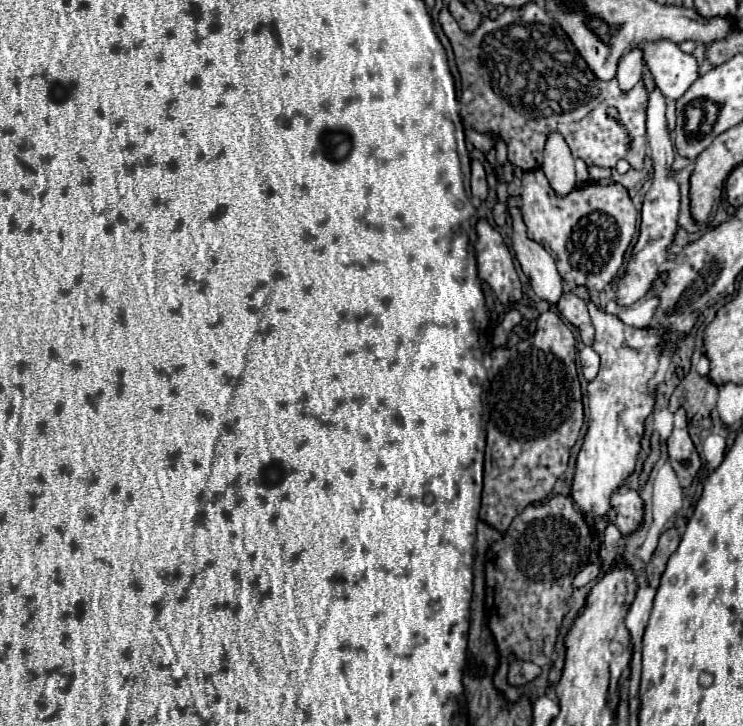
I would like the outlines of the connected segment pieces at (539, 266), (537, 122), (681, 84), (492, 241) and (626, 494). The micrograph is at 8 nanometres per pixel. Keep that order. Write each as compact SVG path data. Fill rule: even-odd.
M509 198L509 208L513 216L513 248L521 270L529 276L533 292L541 300L555 304L563 294L563 280L555 268L555 262L541 244L527 238L525 224L519 214L519 198Z
M537 2L525 4L523 8L507 8L497 20L485 18L481 26L473 34L465 34L447 8L441 10L439 22L443 32L451 40L457 68L461 74L461 120L465 128L477 130L481 134L493 134L501 138L509 148L509 162L523 172L537 170L543 158L543 140L545 134L559 132L571 148L573 158L581 158L587 166L615 168L615 164L625 158L631 168L643 168L643 158L647 152L647 90L643 82L639 82L633 90L621 92L617 80L601 82L587 68L583 58L577 54L577 48L563 32L561 24ZM613 106L617 110L617 120L607 114L607 108ZM485 126L495 126L495 132L489 132Z
M671 40L641 42L641 44L637 44L637 48L641 48L641 52L643 52L643 62L647 64L647 68L653 76L655 88L659 88L661 94L667 100L681 98L687 92L687 88L697 80L697 62L695 62L695 58L691 54L681 52L675 42L671 42Z
M487 220L477 222L475 242L479 276L493 288L501 304L515 304L521 300L521 282L513 266L511 252L507 250L501 234L489 226Z
M619 488L611 496L607 518L613 526L617 526L621 534L631 534L643 520L643 500L635 490Z

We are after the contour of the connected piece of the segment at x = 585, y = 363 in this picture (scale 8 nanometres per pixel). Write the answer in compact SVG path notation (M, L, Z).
M583 346L579 350L579 358L581 358L581 370L587 382L591 382L597 372L599 372L599 356L595 354L595 350L591 346Z

